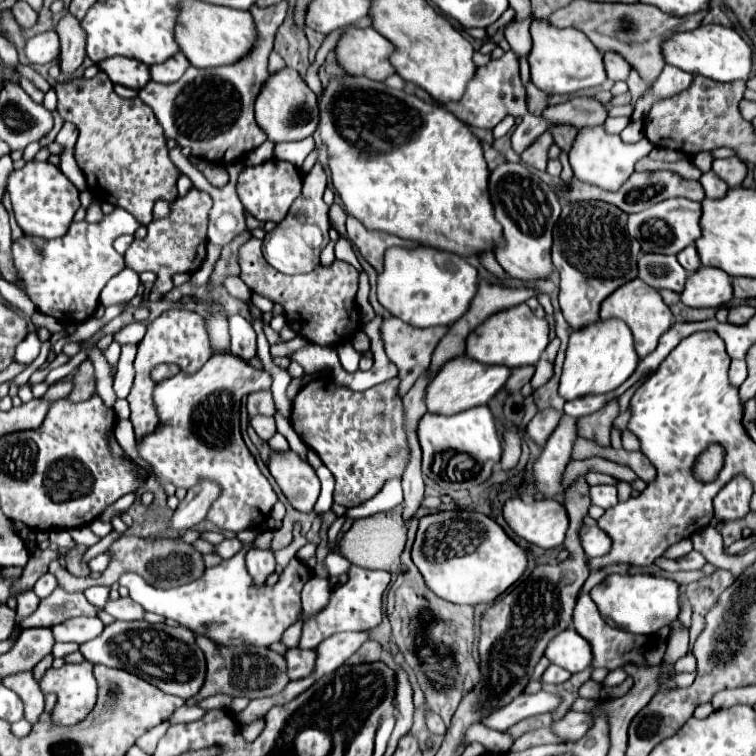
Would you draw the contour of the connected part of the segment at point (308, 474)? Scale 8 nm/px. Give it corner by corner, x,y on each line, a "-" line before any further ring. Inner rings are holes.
293,451
271,455
269,471
279,483
287,501
303,513
311,513
319,497
319,477
315,469
301,461

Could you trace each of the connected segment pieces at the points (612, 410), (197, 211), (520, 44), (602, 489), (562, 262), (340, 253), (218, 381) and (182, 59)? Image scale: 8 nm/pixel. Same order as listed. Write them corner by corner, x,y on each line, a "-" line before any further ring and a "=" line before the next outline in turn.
619,399
609,401
599,413
593,413
591,417
581,417
577,419
579,425
579,435
593,439
601,445
609,445
609,433
615,417
619,415
=
191,187
185,197
177,197
173,201
169,217
151,221
147,225
147,237
135,239
125,251
123,259
129,269
133,269
135,273
145,273
145,271
157,273
157,279
149,294
150,302
160,300
163,293
169,293
173,289
171,281
173,273
195,273
205,261
209,209
211,209
211,195
207,195
197,187
=
529,15
525,21
511,21
509,27
505,29
505,39
511,45
511,51
517,57
525,57
531,51
531,33
529,33
529,25
531,25
533,17
=
613,485
591,487
589,489
589,497
591,497
591,505
609,509
609,507
617,505
617,487
613,487
=
605,201
567,203
553,229
553,265
561,275
559,305
565,321
581,329
599,319
599,305
617,287
637,277
639,241
627,231
627,213
=
339,237
338,242
335,244
335,256
339,260
354,265
358,272
362,271
362,266
359,263
350,242
344,238
=
231,353
211,355
203,369
199,369
195,375
177,373
175,377
157,383
153,395
161,421
155,433
137,443
139,455
151,463
161,485
171,481
177,487
189,489
197,483
197,479
207,477
221,487
219,499
207,513
207,519
221,531
239,533
243,529
257,527
269,517
277,501
271,483
257,467
255,457
247,449
239,429
241,399
263,389
271,389
271,375
265,369
255,369
=
175,53
165,63
151,65
151,79
159,81
159,83
173,83
187,71
189,65
191,63
187,61
187,57
183,53

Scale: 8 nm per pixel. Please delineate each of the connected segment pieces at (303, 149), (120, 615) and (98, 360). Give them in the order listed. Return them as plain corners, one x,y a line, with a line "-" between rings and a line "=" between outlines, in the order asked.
307,137
307,139
303,139
303,141
295,141
295,143
275,143
275,151
273,151
273,155
277,157
277,159
283,159
283,161
289,161
289,163
293,163
295,167
301,167
303,165
303,161
305,161
305,157
313,151
313,147
315,147
315,141
313,141
313,137
=
121,597
117,601
107,601
105,611
109,615
113,615
115,619
123,619
123,621
143,619
143,615
145,615
145,609
139,603
131,601
131,597
=
79,341
81,347
87,349
87,359
95,367
95,381
97,381
97,393
105,401
107,407
113,407
117,395
113,391
113,375
111,375
111,365
103,357
103,353
97,347
89,347
87,341

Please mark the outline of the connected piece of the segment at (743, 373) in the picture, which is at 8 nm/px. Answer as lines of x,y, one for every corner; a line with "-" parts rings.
731,361
731,367
729,367
729,381
731,381
731,385
735,385
735,387
739,387
743,381
745,381
745,377
747,377
747,365
745,365
745,361

